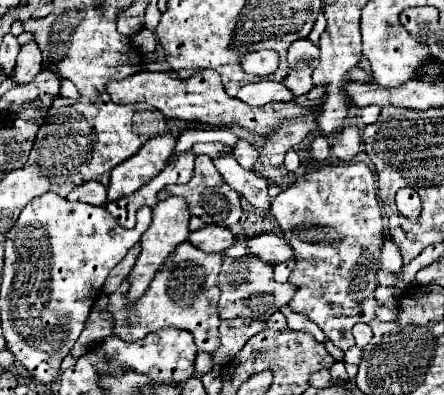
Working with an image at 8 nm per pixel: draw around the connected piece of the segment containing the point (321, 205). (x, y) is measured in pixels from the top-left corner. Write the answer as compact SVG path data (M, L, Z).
M324 135L314 137L310 155L312 155L312 169L298 177L288 189L284 189L280 195L272 199L270 213L280 223L284 231L284 239L294 247L294 259L298 265L294 267L290 275L290 283L298 287L296 295L290 301L290 309L294 313L306 315L310 321L314 321L328 337L330 341L340 347L342 351L350 349L354 345L352 327L356 323L370 323L374 319L376 299L376 261L380 259L380 247L382 247L382 213L376 201L376 181L372 175L372 169L358 161L350 165L330 165L328 159L330 143Z

